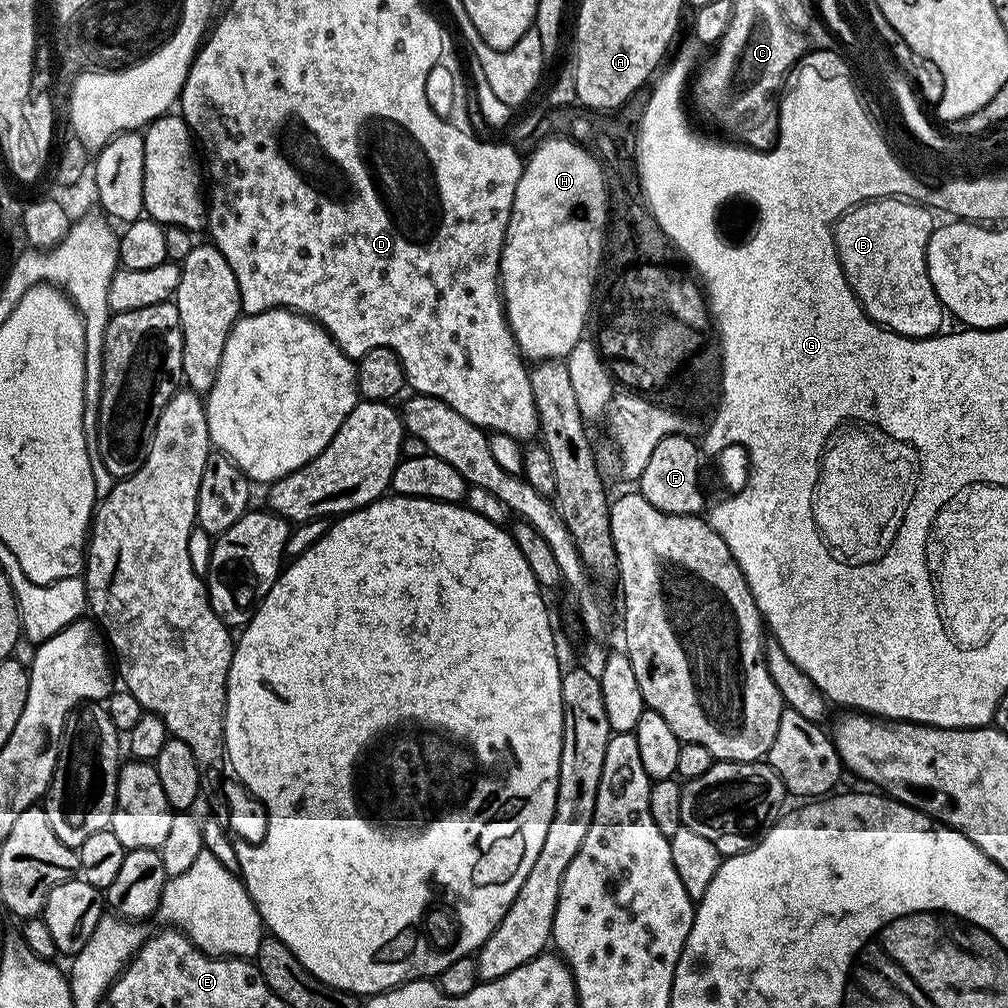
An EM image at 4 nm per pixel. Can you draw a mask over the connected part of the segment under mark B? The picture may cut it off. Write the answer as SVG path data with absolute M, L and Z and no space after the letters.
M881 197L849 209L833 225L836 253L852 292L876 324L899 336L924 339L943 329L946 309L927 270L927 244L936 227L933 216L923 203Z

